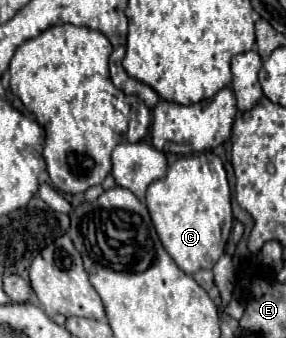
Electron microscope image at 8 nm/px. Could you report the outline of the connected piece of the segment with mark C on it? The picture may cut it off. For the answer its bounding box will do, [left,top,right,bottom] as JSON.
[147,153,231,275]

